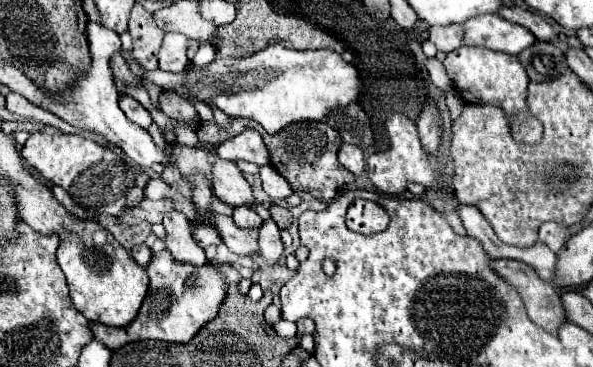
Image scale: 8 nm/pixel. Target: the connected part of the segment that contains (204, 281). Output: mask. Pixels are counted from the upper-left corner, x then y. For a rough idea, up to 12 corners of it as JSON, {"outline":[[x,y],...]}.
{"outline":[[147,265],[149,293],[127,327],[91,323],[109,349],[157,339],[189,343],[219,313],[225,275]]}

